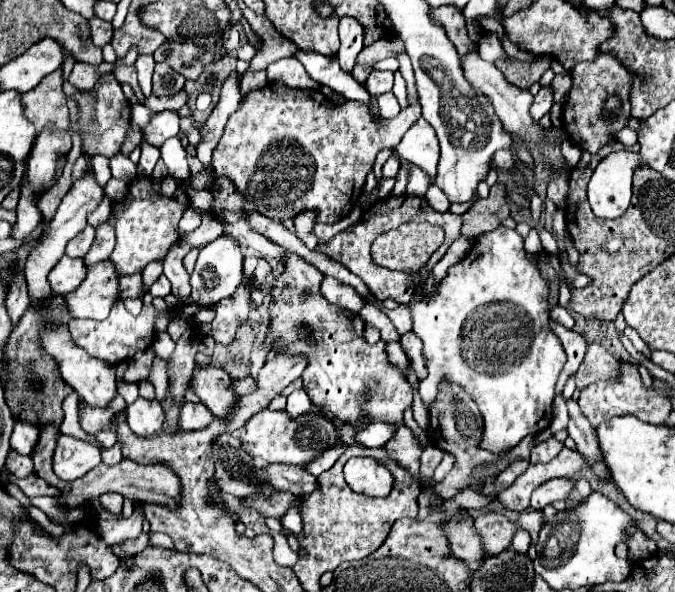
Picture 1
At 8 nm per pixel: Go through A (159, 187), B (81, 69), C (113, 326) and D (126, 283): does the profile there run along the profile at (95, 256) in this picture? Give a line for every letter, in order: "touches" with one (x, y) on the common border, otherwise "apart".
A: touches (114, 236)
B: apart
C: apart
D: apart

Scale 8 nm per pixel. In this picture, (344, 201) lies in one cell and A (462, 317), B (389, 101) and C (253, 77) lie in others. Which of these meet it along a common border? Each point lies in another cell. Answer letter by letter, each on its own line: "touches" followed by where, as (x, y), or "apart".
A: apart
B: touches (392, 117)
C: touches (254, 89)

